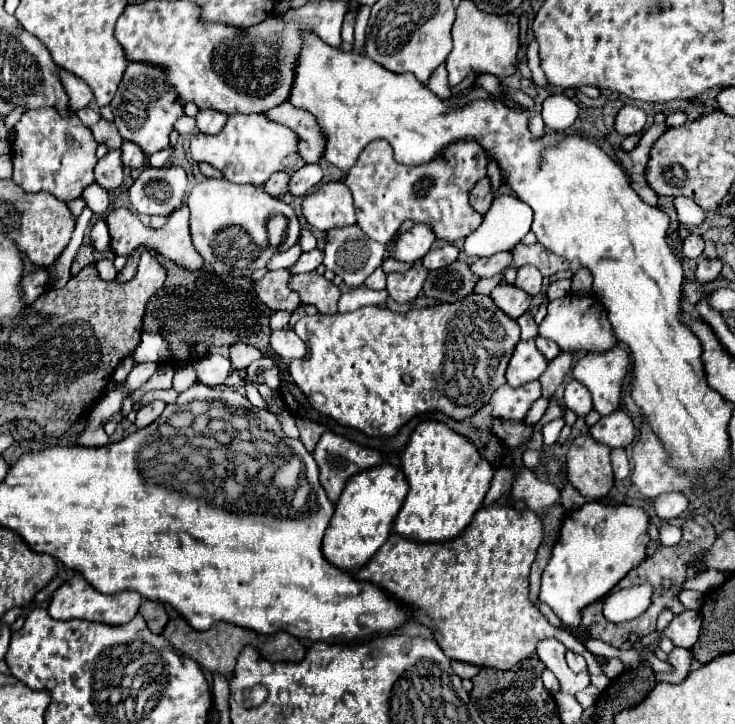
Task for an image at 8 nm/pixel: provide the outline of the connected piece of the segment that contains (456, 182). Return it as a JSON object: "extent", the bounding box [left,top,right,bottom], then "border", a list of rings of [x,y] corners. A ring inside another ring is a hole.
{"extent":[344,139,488,245],"border":[[[376,139],[372,143],[368,143],[366,149],[360,153],[356,165],[348,171],[348,175],[344,179],[346,185],[350,187],[352,195],[354,195],[358,227],[370,239],[374,239],[378,243],[384,243],[384,245],[392,239],[392,235],[400,229],[400,225],[404,221],[426,223],[426,225],[432,227],[432,231],[436,233],[438,239],[444,239],[448,243],[454,243],[456,239],[466,239],[472,231],[476,231],[476,227],[482,223],[482,215],[472,209],[472,205],[468,201],[468,195],[470,195],[474,183],[478,183],[482,177],[486,177],[488,157],[486,157],[484,147],[476,139],[460,139],[458,143],[454,141],[452,145],[456,145],[454,151],[448,151],[448,147],[446,147],[432,161],[416,165],[416,167],[406,167],[406,165],[396,163],[392,147],[384,139]]]}

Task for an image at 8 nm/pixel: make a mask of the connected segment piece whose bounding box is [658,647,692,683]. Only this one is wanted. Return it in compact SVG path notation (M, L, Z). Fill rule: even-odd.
M674 647L672 653L668 653L668 663L674 667L674 673L672 673L672 675L658 675L658 681L670 681L670 683L682 681L682 679L688 675L690 663L692 663L692 653L690 653L690 649Z

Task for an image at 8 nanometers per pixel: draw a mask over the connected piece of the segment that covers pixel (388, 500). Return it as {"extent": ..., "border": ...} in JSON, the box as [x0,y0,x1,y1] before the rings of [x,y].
{"extent":[322,463,408,571],"border":[[[382,463],[378,467],[372,467],[370,471],[362,471],[346,483],[340,501],[336,503],[334,517],[330,521],[330,527],[326,529],[322,553],[324,557],[342,571],[356,571],[364,567],[372,555],[386,543],[394,517],[398,515],[404,497],[408,493],[408,481],[406,475],[388,463]]]}

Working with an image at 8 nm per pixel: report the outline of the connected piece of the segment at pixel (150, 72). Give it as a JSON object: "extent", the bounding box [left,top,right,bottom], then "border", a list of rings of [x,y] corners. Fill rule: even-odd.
{"extent":[110,63,184,155],"border":[[[128,63],[110,107],[114,113],[114,125],[122,139],[138,143],[146,155],[168,145],[168,135],[174,129],[174,123],[184,115],[182,99],[178,99],[174,91],[166,91],[162,71],[158,71],[158,67],[150,67],[150,63]]]}

